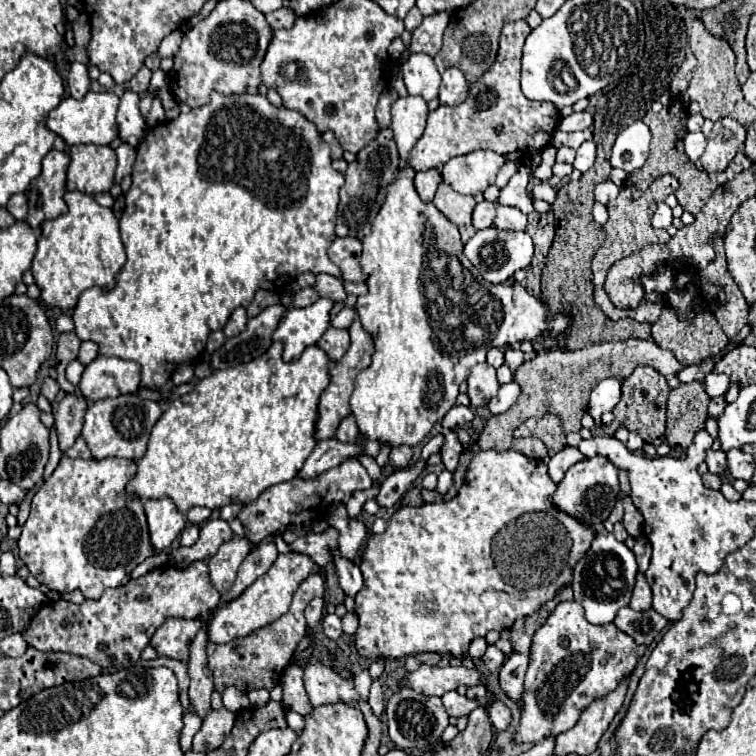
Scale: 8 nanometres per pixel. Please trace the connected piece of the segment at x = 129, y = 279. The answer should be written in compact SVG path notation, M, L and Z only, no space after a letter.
M219 92L211 94L211 102L199 108L189 110L187 114L179 114L179 118L169 120L161 126L155 126L145 136L143 144L137 148L137 158L131 172L131 188L125 192L125 210L121 216L121 238L127 250L127 262L115 276L115 286L111 290L99 290L99 296L91 296L91 288L85 290L75 308L73 322L75 332L81 342L91 340L99 346L101 356L115 356L123 360L133 360L141 366L141 388L161 392L163 396L171 396L175 384L171 380L173 370L179 364L193 364L191 360L199 358L205 350L207 338L213 330L221 330L229 318L229 314L237 306L247 306L255 294L255 290L273 290L279 292L285 288L295 276L303 272L321 274L327 272L331 276L339 276L341 272L329 260L327 248L335 238L335 218L339 204L339 188L345 182L343 174L331 166L329 144L321 142L321 132L301 114L287 108L275 108L267 96L261 94L241 94L241 96L223 96Z

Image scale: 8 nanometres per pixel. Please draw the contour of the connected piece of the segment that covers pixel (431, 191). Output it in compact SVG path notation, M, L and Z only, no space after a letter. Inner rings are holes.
M435 168L425 170L425 172L417 172L415 178L413 178L413 186L415 186L415 190L417 190L417 194L423 202L433 200L439 184L441 184L441 174Z

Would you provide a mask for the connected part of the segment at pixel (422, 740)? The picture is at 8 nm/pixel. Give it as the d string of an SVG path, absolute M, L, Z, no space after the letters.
M401 688L399 692L395 692L389 698L385 714L387 714L389 738L395 746L399 746L403 750L411 750L411 748L427 750L441 738L443 730L449 726L449 716L445 714L445 708L441 706L441 698L417 694L409 688Z

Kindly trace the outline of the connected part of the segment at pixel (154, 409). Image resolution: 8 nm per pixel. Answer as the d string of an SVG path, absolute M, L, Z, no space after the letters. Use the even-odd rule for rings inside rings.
M135 394L105 398L105 400L93 402L87 408L81 434L85 436L89 450L97 460L105 460L105 458L139 460L147 450L149 432L155 426L155 422L161 418L161 414L163 414L163 408L157 402L143 400Z

